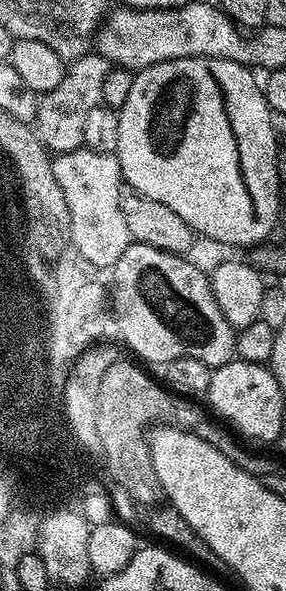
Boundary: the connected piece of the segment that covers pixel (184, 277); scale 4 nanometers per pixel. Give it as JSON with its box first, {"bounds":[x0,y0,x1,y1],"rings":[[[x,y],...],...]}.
{"bounds":[111,242,235,368],"rings":[[[131,242],[127,246],[127,250],[123,250],[123,254],[117,259],[116,264],[111,269],[111,312],[117,315],[117,328],[121,331],[121,336],[125,339],[125,344],[140,358],[146,365],[156,366],[163,362],[171,362],[175,358],[199,358],[199,362],[203,362],[209,368],[218,368],[221,364],[226,364],[235,356],[235,329],[227,322],[227,318],[223,318],[223,310],[219,310],[219,306],[215,306],[215,294],[211,294],[211,286],[209,285],[209,277],[203,271],[200,272],[195,265],[189,261],[184,255],[169,253],[167,250],[157,249],[155,246],[149,246],[136,242]]]}

